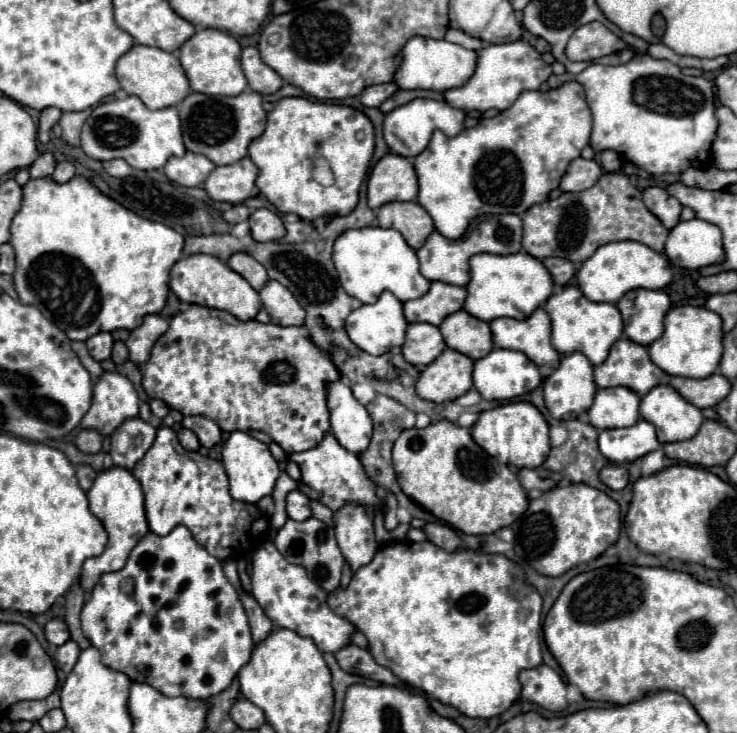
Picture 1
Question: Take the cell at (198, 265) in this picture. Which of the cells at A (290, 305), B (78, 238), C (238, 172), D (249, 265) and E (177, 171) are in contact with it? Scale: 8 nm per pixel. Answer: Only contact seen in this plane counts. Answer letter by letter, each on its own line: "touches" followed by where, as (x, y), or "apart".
A: touches (260, 299)
B: touches (169, 273)
C: apart
D: touches (242, 277)
E: apart

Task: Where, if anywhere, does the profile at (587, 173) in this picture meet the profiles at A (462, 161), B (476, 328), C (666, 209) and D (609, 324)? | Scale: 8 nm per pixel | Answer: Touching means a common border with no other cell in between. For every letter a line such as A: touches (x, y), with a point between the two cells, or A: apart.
A: touches (566, 169)
B: apart
C: apart
D: apart

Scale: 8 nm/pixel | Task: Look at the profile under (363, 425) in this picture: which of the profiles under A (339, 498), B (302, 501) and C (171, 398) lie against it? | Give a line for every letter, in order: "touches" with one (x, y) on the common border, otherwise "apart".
A: touches (341, 444)
B: apart
C: touches (326, 402)

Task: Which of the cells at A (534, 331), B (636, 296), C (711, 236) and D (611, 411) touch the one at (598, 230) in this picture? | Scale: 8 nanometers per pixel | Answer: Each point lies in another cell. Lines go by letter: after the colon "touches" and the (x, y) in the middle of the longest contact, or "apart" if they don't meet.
A: apart
B: apart
C: touches (666, 240)
D: apart

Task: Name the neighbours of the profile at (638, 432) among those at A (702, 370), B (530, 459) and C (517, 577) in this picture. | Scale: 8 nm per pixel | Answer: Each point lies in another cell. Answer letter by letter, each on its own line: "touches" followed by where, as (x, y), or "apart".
A: apart
B: apart
C: apart

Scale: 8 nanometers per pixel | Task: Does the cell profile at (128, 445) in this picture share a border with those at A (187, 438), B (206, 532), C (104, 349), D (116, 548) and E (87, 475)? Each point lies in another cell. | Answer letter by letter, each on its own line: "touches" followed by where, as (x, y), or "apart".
A: apart
B: touches (147, 450)
C: apart
D: touches (123, 466)
E: apart

